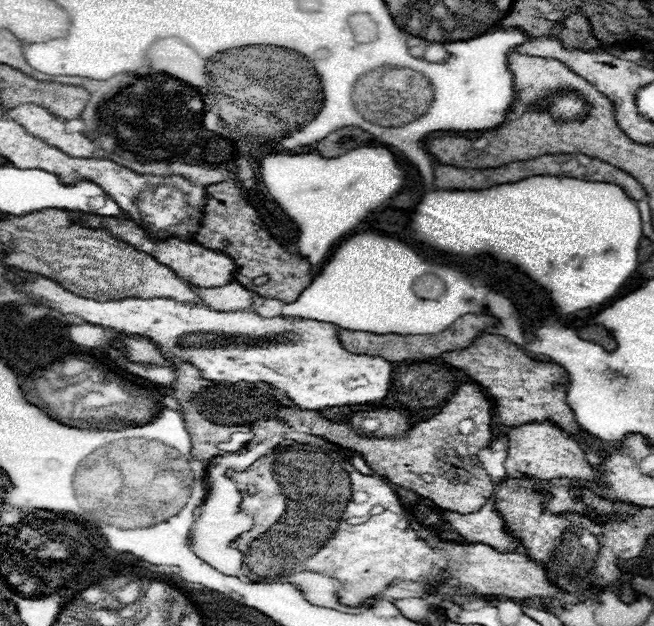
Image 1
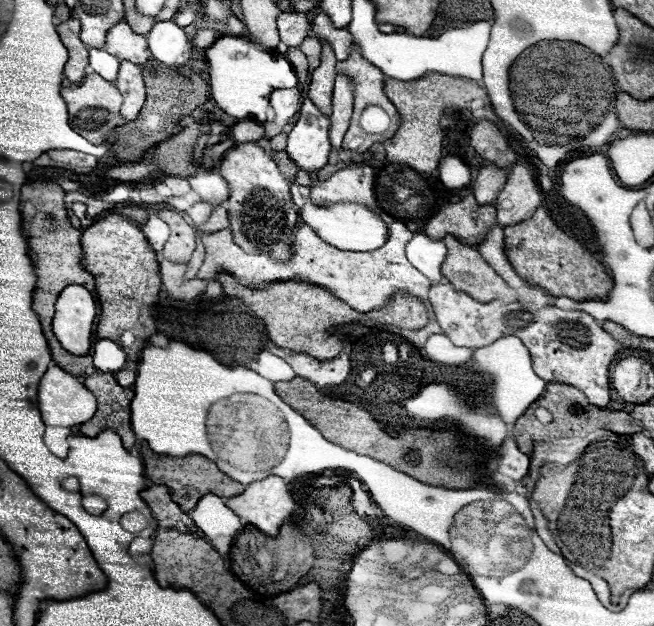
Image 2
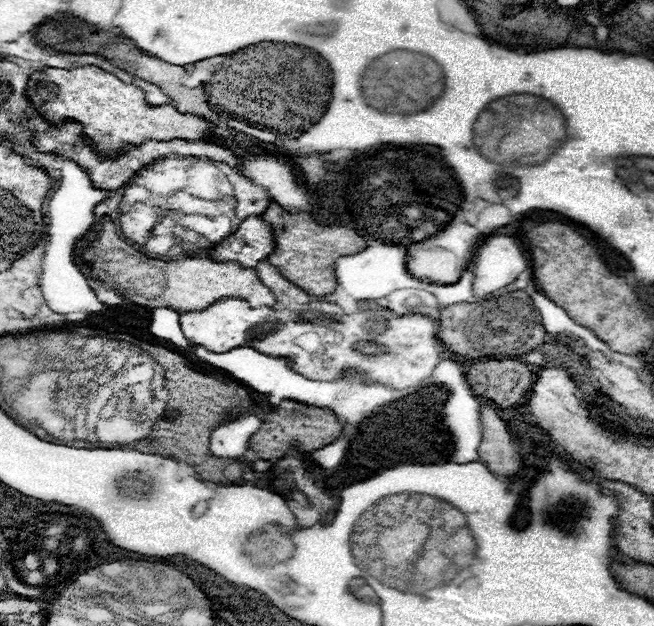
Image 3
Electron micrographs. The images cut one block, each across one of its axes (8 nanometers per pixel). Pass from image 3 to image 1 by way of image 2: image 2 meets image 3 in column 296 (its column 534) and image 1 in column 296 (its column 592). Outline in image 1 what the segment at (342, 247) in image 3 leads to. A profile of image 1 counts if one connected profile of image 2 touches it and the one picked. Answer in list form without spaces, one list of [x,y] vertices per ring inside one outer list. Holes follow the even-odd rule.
[[[232,180],[212,184],[212,192],[206,194],[206,206],[202,208],[200,230],[192,236],[192,240],[208,250],[216,250],[230,256],[236,266],[242,268],[238,282],[246,284],[252,292],[262,298],[276,298],[290,304],[312,282],[310,264],[304,258],[286,252],[280,244],[270,238],[266,230],[262,230],[256,210],[246,204],[246,200],[240,196],[238,186]],[[258,276],[266,276],[268,282],[262,286],[254,286],[254,278]]]

